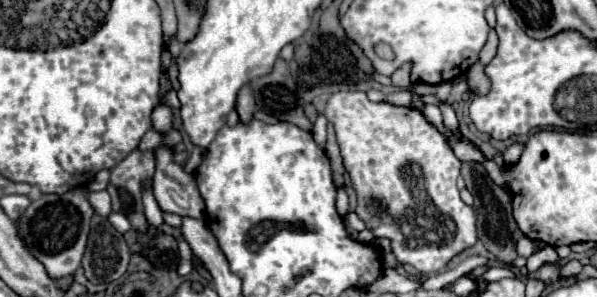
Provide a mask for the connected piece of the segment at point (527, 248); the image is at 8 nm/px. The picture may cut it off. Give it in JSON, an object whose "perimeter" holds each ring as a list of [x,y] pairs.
{"perimeter":[[[524,235],[524,237],[520,237],[520,239],[516,241],[516,253],[518,253],[518,255],[522,255],[522,257],[530,257],[534,251],[536,251],[534,241],[530,243],[530,239],[528,239],[526,235]]]}

